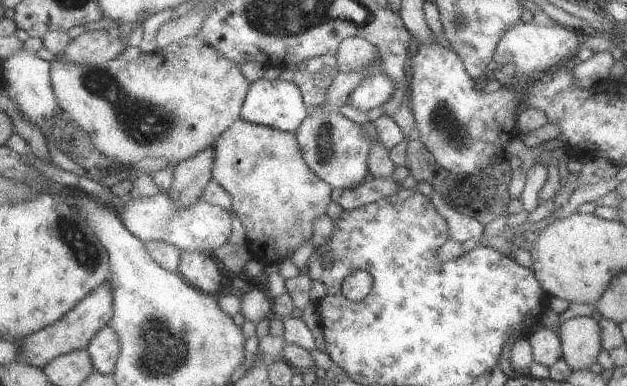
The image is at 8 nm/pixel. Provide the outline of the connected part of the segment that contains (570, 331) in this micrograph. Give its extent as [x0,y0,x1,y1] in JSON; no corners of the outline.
[556,316,601,370]

